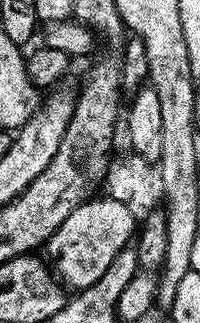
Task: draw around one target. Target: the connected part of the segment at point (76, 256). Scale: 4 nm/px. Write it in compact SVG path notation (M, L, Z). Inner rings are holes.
M92 198L79 205L55 230L47 243L47 260L52 271L59 277L62 285L70 289L90 288L95 282L99 282L115 256L126 251L125 243L134 239L135 219L128 206L110 198L102 199Z

